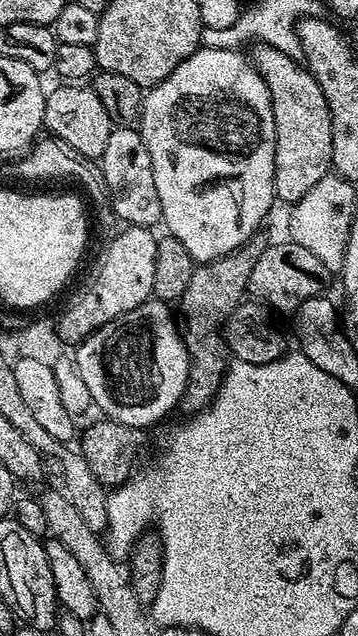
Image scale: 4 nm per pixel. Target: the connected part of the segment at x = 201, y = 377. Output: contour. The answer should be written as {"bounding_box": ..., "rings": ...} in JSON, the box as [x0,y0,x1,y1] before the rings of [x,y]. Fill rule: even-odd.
{"bounding_box":[177,233,269,413],"rings":[[[257,233],[233,253],[215,259],[212,263],[198,264],[193,273],[193,281],[189,281],[189,289],[185,289],[183,298],[178,300],[177,311],[179,307],[183,344],[189,353],[189,381],[181,404],[182,410],[187,410],[187,413],[202,411],[219,392],[219,386],[229,366],[223,326],[229,313],[233,313],[233,309],[237,309],[239,304],[244,302],[253,265],[257,265],[257,260],[261,258],[261,253],[265,253],[268,245],[269,239],[266,239],[263,233]]]}

